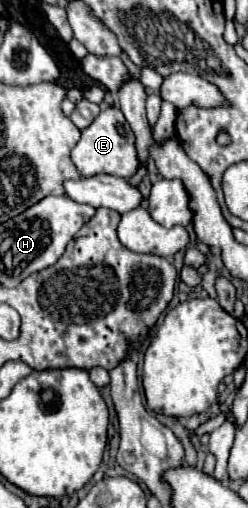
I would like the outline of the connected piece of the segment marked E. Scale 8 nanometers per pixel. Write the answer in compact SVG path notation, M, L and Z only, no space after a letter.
M110 106L100 112L100 116L82 130L80 142L72 150L72 162L78 168L82 178L90 178L96 174L112 174L120 178L132 178L138 172L138 152L134 146L134 132L126 122L120 108Z

